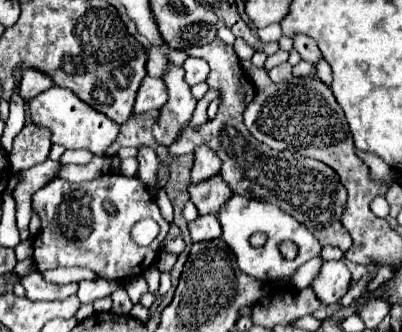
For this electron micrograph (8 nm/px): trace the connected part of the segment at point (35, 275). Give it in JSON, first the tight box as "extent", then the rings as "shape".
{"extent":[22,272,78,300],"shape":[[[32,272],[28,276],[24,276],[22,280],[22,286],[26,288],[26,298],[28,300],[64,300],[72,294],[76,294],[78,286],[72,282],[72,284],[52,284],[52,282],[46,282],[40,272]]]}

